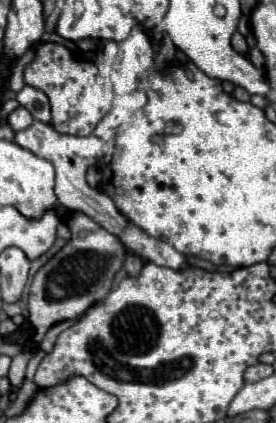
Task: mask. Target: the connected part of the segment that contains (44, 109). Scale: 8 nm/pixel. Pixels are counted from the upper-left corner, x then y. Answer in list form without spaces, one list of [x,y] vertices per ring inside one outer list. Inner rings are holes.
[[[24,85],[24,89],[16,95],[16,101],[30,111],[30,115],[42,123],[50,123],[50,103],[44,91]]]

